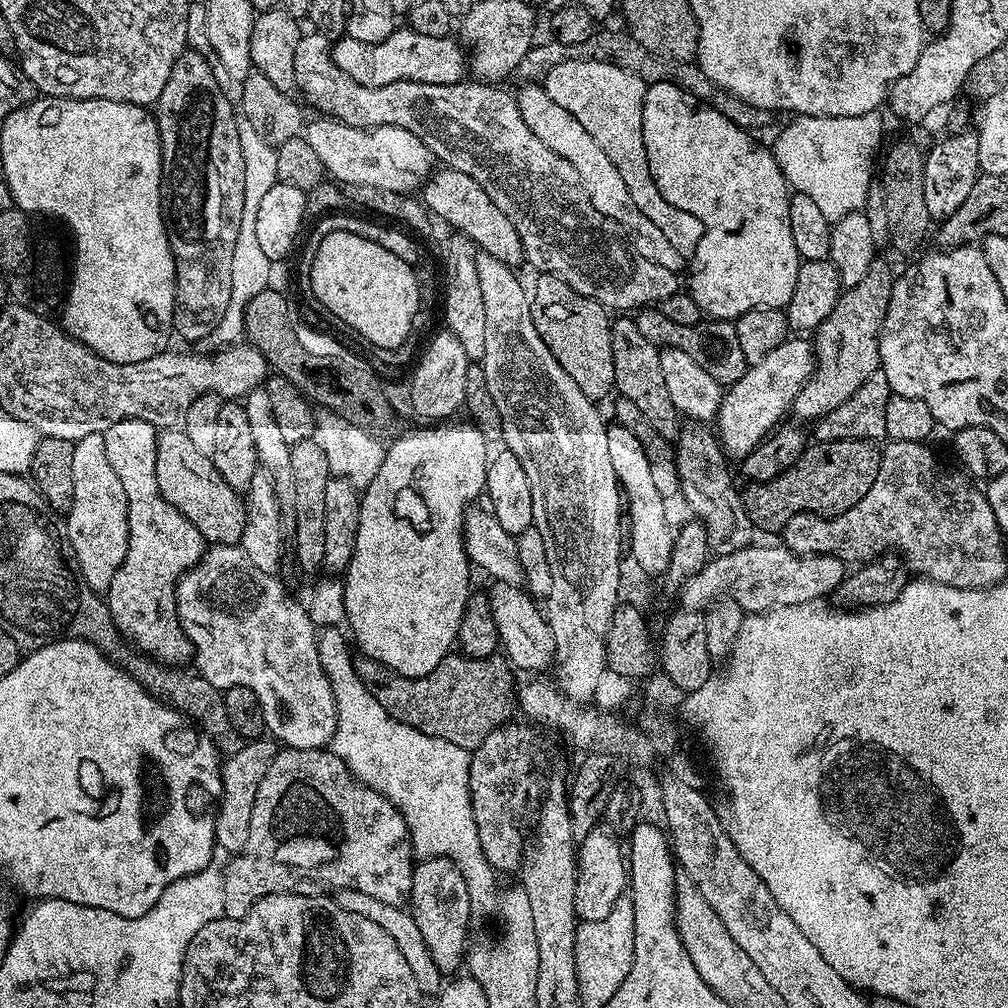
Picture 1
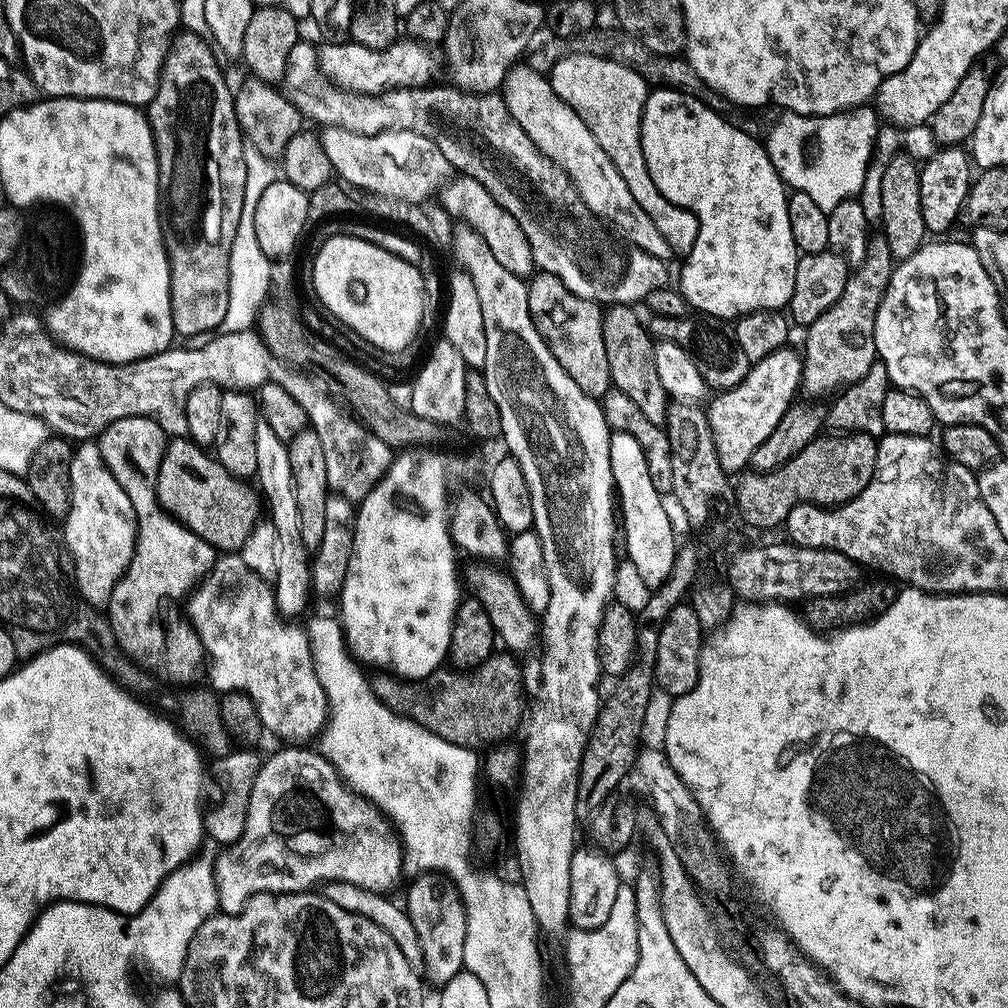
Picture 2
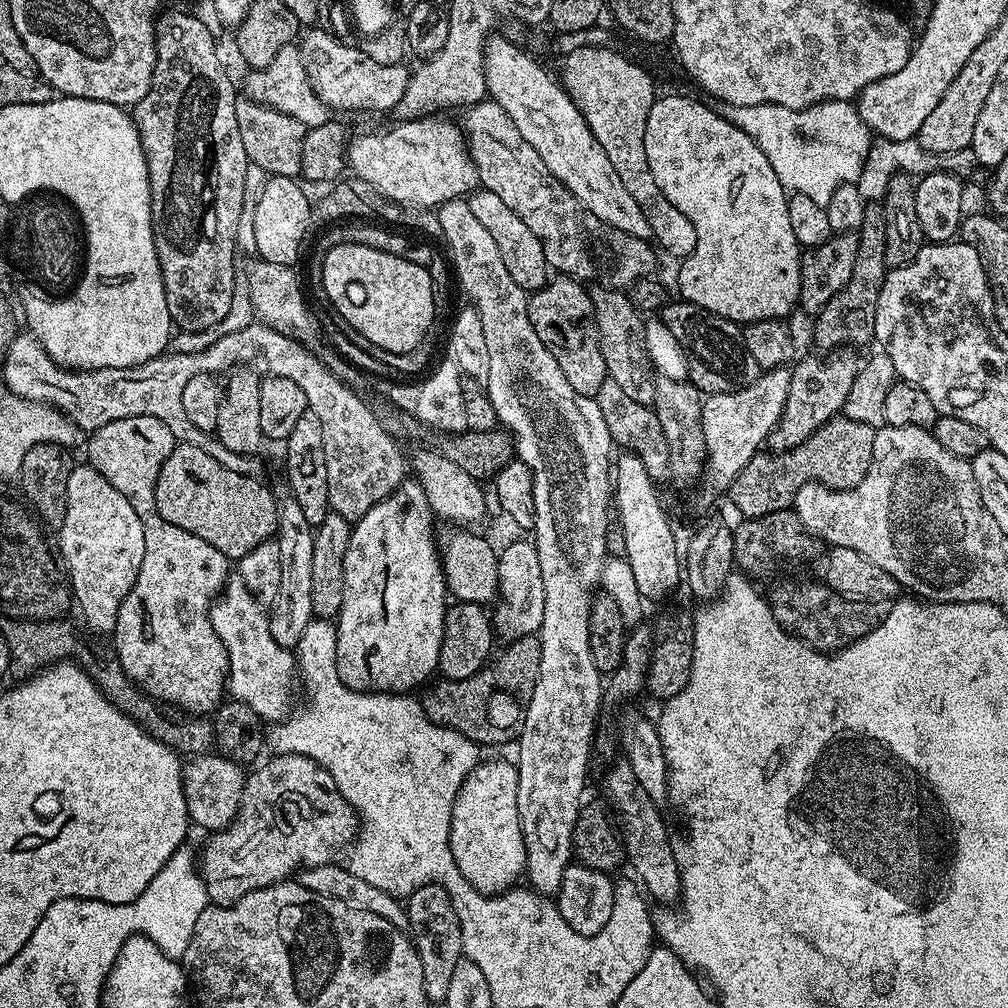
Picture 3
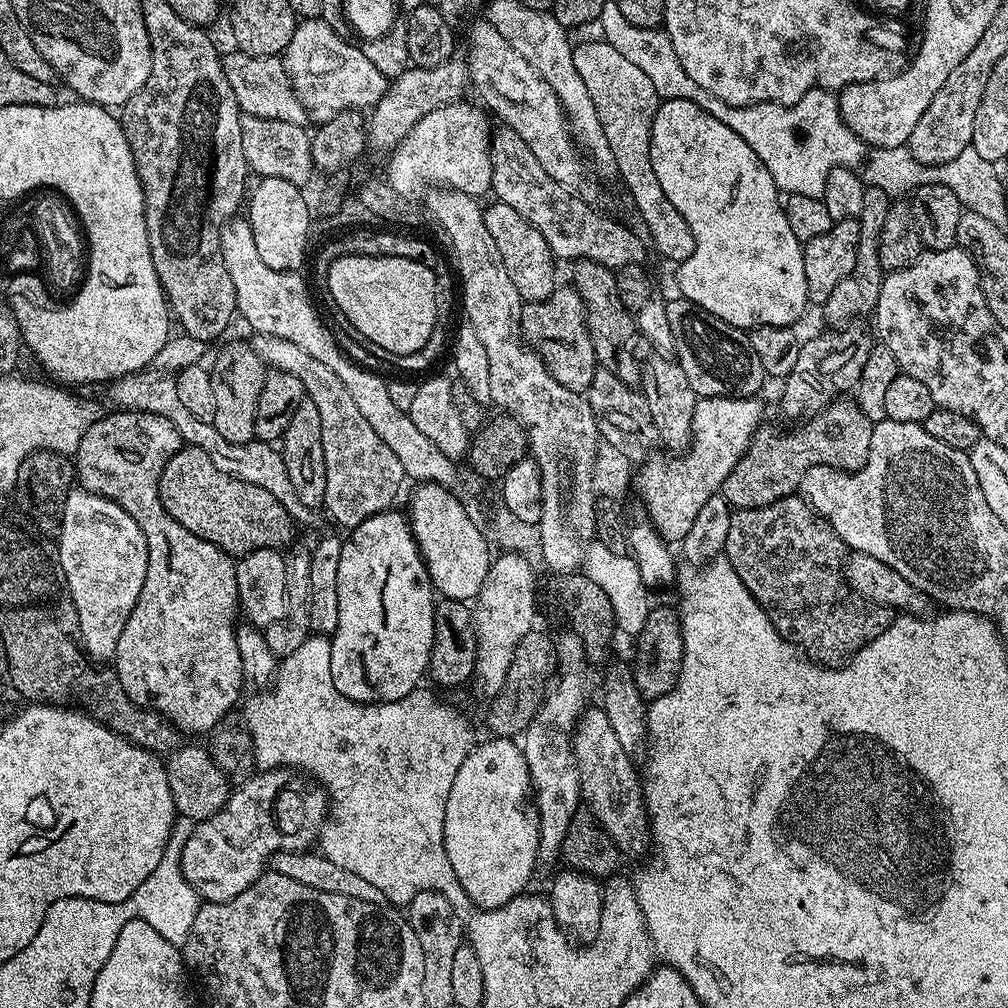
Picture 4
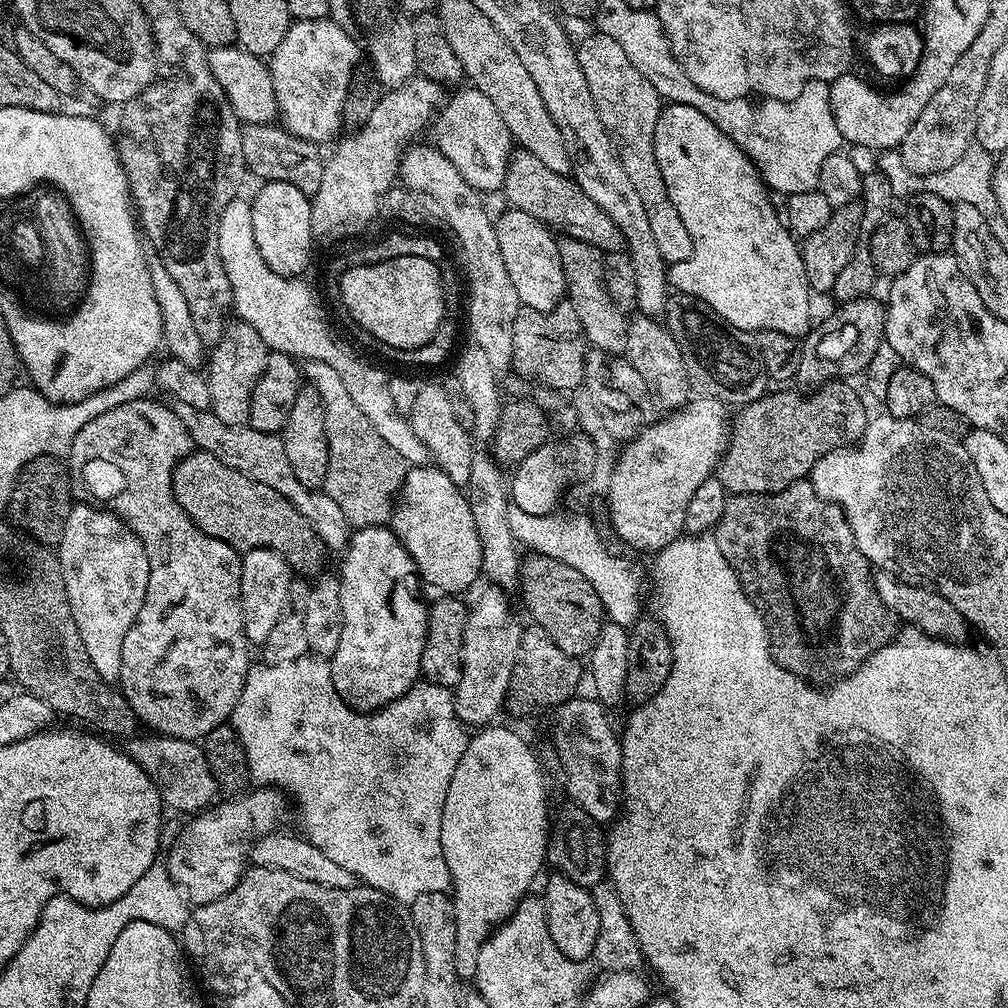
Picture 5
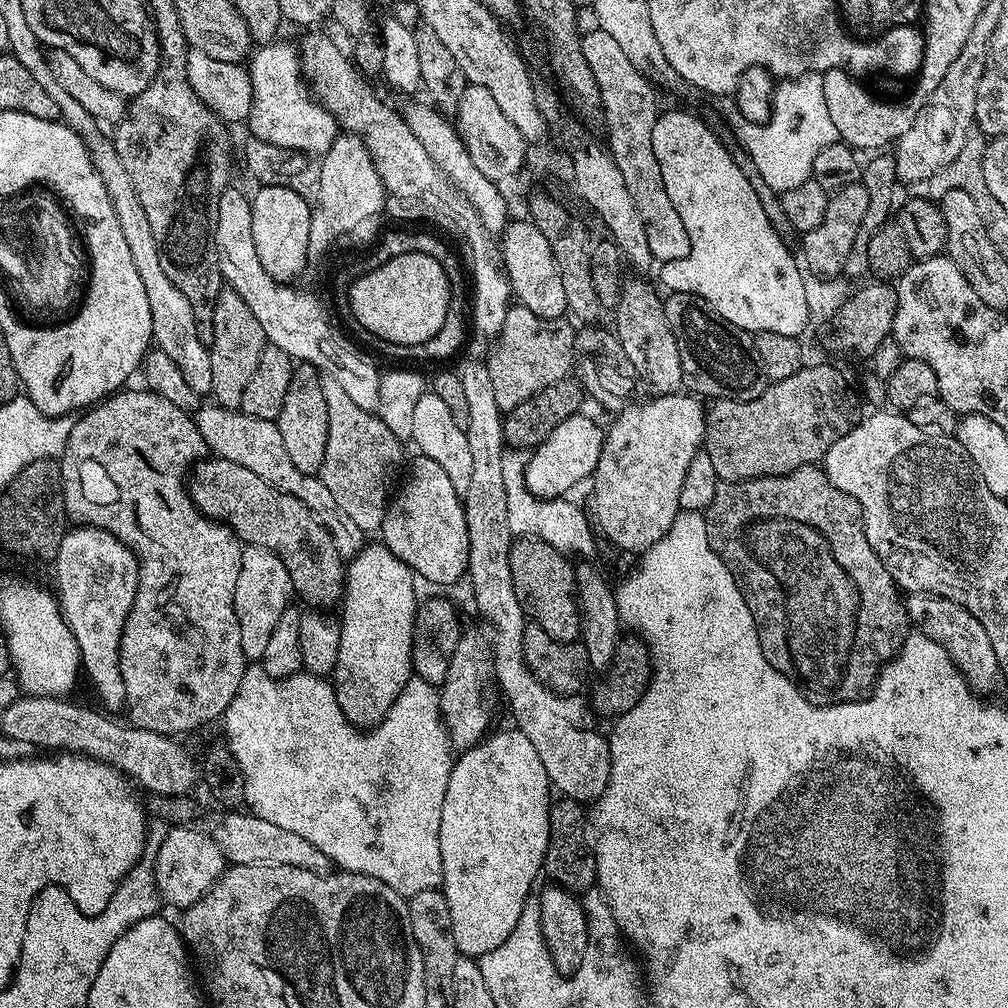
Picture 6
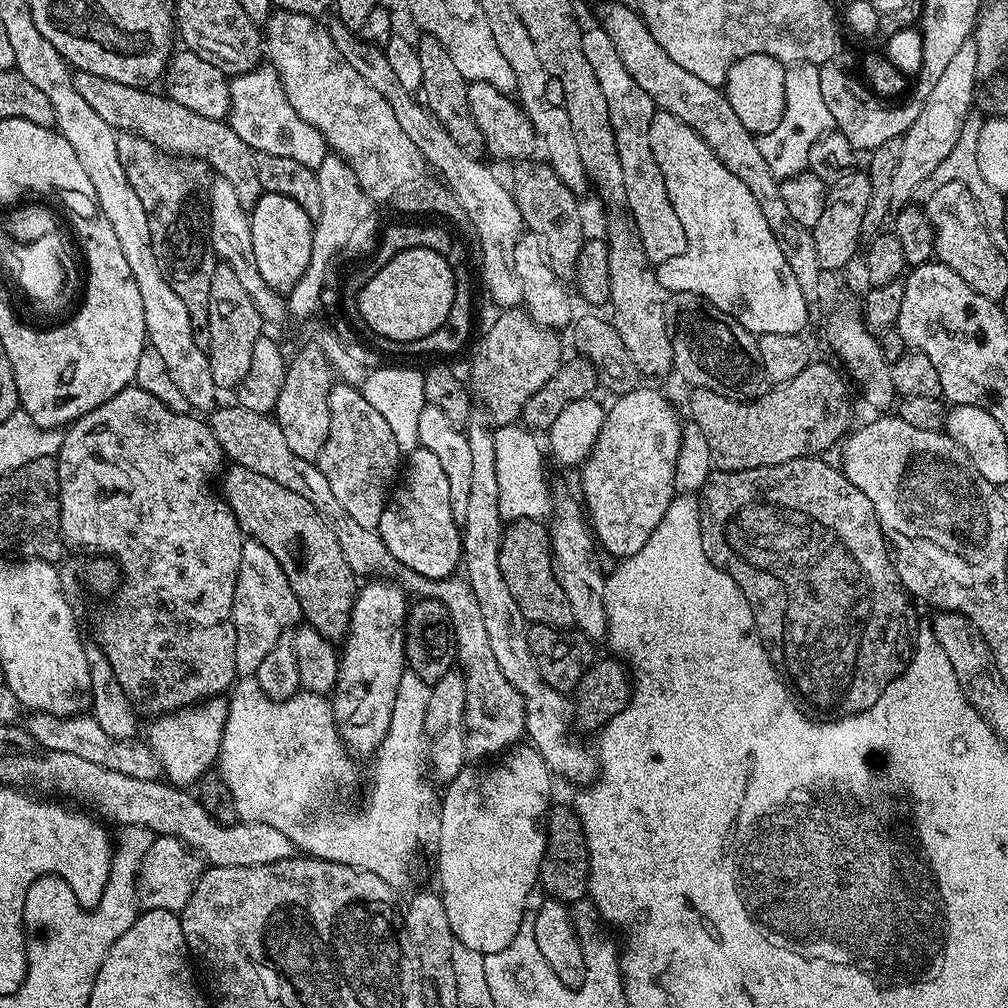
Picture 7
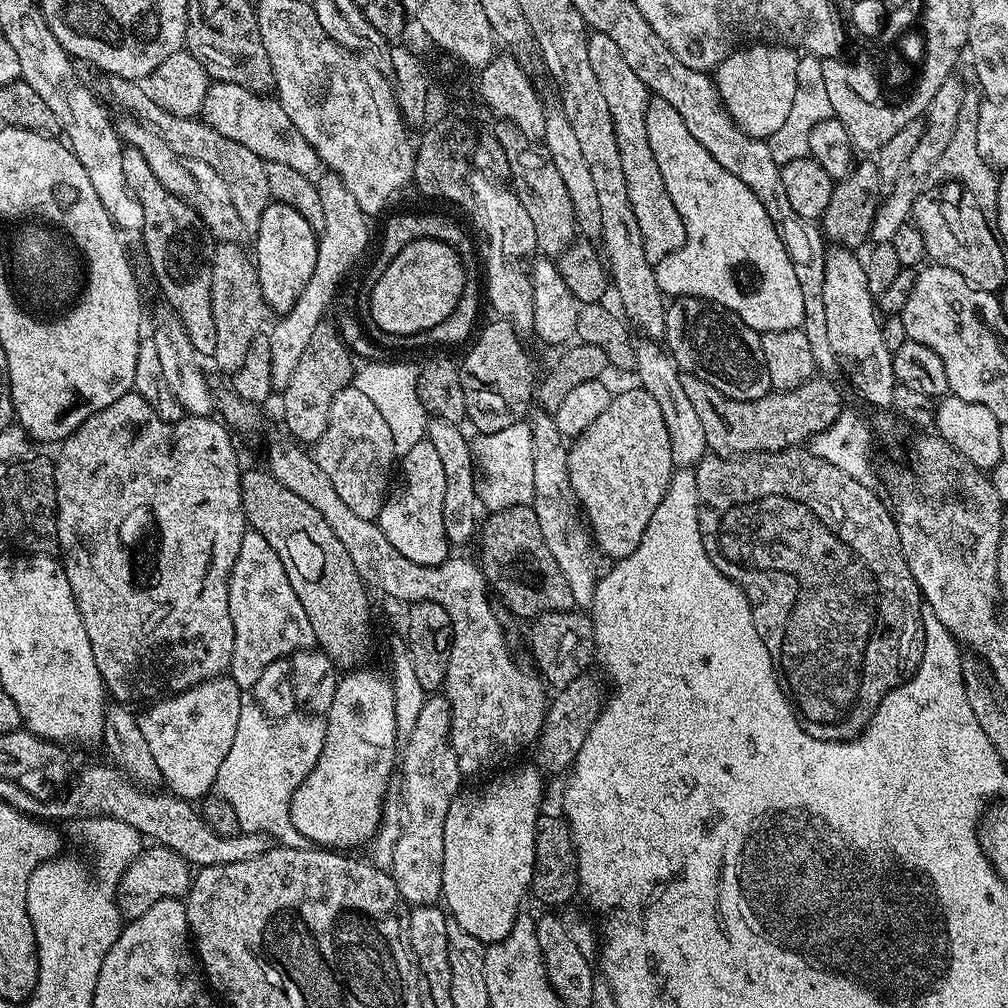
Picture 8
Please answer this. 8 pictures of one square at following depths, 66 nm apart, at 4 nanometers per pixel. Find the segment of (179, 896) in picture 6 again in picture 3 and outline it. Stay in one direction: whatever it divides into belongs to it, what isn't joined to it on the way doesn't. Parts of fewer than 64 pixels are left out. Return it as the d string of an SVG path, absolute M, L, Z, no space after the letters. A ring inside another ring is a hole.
M276 754L271 758L273 760L269 764L261 763L255 769L257 772L253 776L251 773L245 779L240 813L235 818L234 826L211 833L207 837L208 845L205 846L204 853L199 853L198 871L208 891L208 899L215 907L228 908L243 898L240 892L245 895L247 892L253 892L255 888L279 884L281 880L291 877L292 871L295 873L297 870L313 868L319 864L331 864L334 860L332 851L340 847L343 849L356 839L356 812L350 802L342 798L338 786L334 786L334 778L330 778L325 768L318 766L318 762L298 754ZM256 844L260 844L260 852L264 852L264 872L260 872L260 876L256 876Z

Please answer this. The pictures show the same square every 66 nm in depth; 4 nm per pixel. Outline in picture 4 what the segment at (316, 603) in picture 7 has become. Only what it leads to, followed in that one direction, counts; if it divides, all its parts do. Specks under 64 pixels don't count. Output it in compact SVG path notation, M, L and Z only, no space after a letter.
M182 446L166 462L166 470L162 470L160 479L160 497L162 506L167 510L178 526L186 526L190 534L218 546L228 556L239 558L250 554L256 548L283 549L283 544L291 545L294 521L287 510L274 498L274 494L262 490L262 486L254 486L251 478L244 480L240 476L231 476L224 468L216 465L216 460L204 448L188 448Z

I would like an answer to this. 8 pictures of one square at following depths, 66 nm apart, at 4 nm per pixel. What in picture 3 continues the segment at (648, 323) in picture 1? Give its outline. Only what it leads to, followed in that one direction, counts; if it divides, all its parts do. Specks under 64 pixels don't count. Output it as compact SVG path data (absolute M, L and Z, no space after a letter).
M679 302L680 304L665 303L659 309L659 319L678 338L678 346L682 346L682 354L686 354L688 363L688 380L701 393L735 392L737 388L745 388L747 384L756 381L762 369L750 350L746 350L744 333L741 325L734 320L727 320L710 310L700 308L696 304Z

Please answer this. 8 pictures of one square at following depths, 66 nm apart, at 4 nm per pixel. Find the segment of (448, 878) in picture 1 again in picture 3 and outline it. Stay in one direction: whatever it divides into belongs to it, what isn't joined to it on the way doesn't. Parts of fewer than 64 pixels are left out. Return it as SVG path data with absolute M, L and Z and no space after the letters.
M427 884L407 897L406 911L412 942L418 950L418 958L422 958L424 989L428 999L432 1002L443 1002L446 990L450 990L450 974L454 974L454 966L458 966L464 956L462 930L458 914L454 910L454 902L450 902L450 894L446 894L442 886Z

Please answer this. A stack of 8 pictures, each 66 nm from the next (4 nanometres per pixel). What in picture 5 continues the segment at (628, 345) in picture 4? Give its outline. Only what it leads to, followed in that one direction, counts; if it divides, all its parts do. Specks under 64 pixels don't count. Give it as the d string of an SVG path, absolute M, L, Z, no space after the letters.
M564 238L559 241L562 273L565 275L567 303L578 314L578 322L584 331L584 339L597 353L620 354L627 346L629 317L610 298L604 281L605 253L592 244Z

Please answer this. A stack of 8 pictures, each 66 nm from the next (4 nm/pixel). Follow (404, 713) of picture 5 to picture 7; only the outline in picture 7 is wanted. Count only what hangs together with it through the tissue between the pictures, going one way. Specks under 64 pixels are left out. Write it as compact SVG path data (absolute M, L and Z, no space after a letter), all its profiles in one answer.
M406 670L402 674L402 682L398 682L398 692L400 700L394 698L390 730L386 730L386 738L382 738L370 760L372 785L368 788L368 797L364 800L361 812L332 809L335 780L343 778L344 767L350 756L344 747L344 741L340 739L340 731L332 713L332 701L319 692L301 690L289 700L272 700L260 688L255 676L237 679L228 700L228 718L222 736L218 772L220 776L226 772L228 776L244 776L244 808L252 808L252 816L256 816L255 822L274 826L274 830L286 834L293 847L303 855L317 856L319 860L338 862L366 870L370 874L378 874L378 878L382 878L382 882L391 888L403 890L408 884L408 871L412 868L412 859L415 858L420 843L437 823L438 796L428 785L429 777L426 775L430 765L424 727L432 685L422 682L418 674Z

